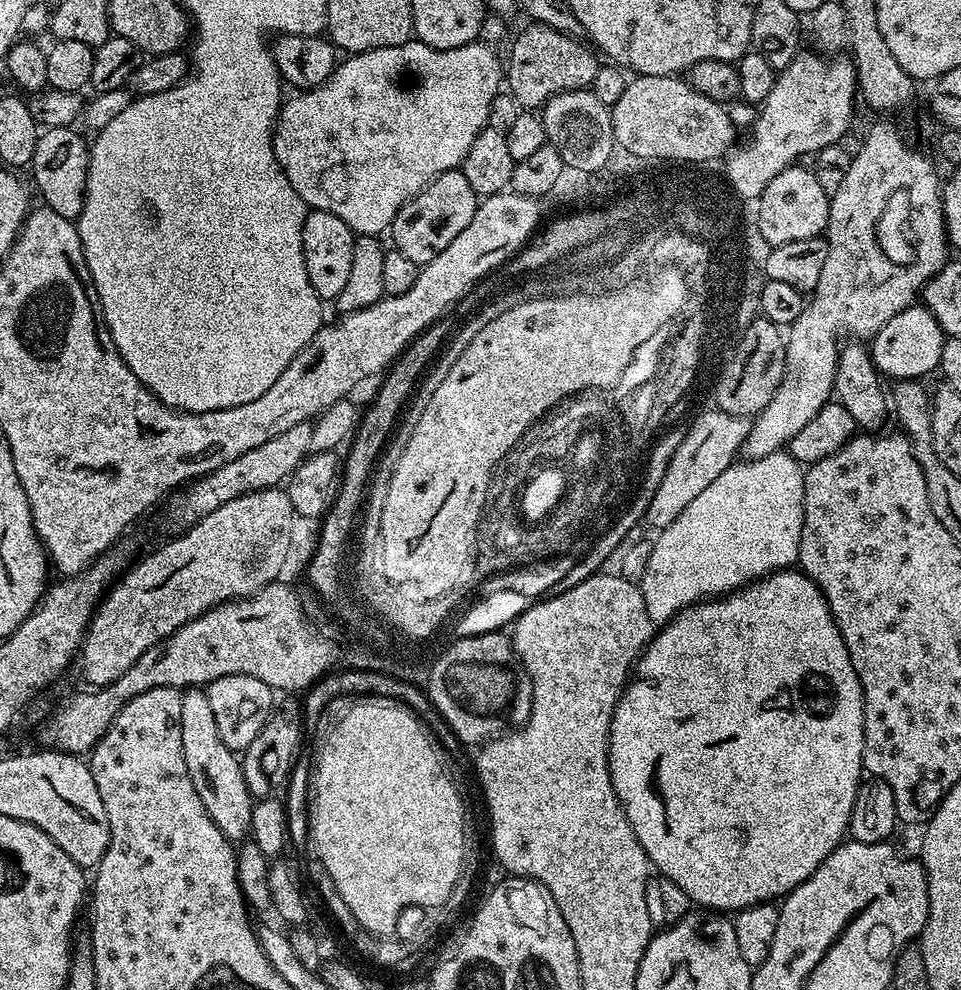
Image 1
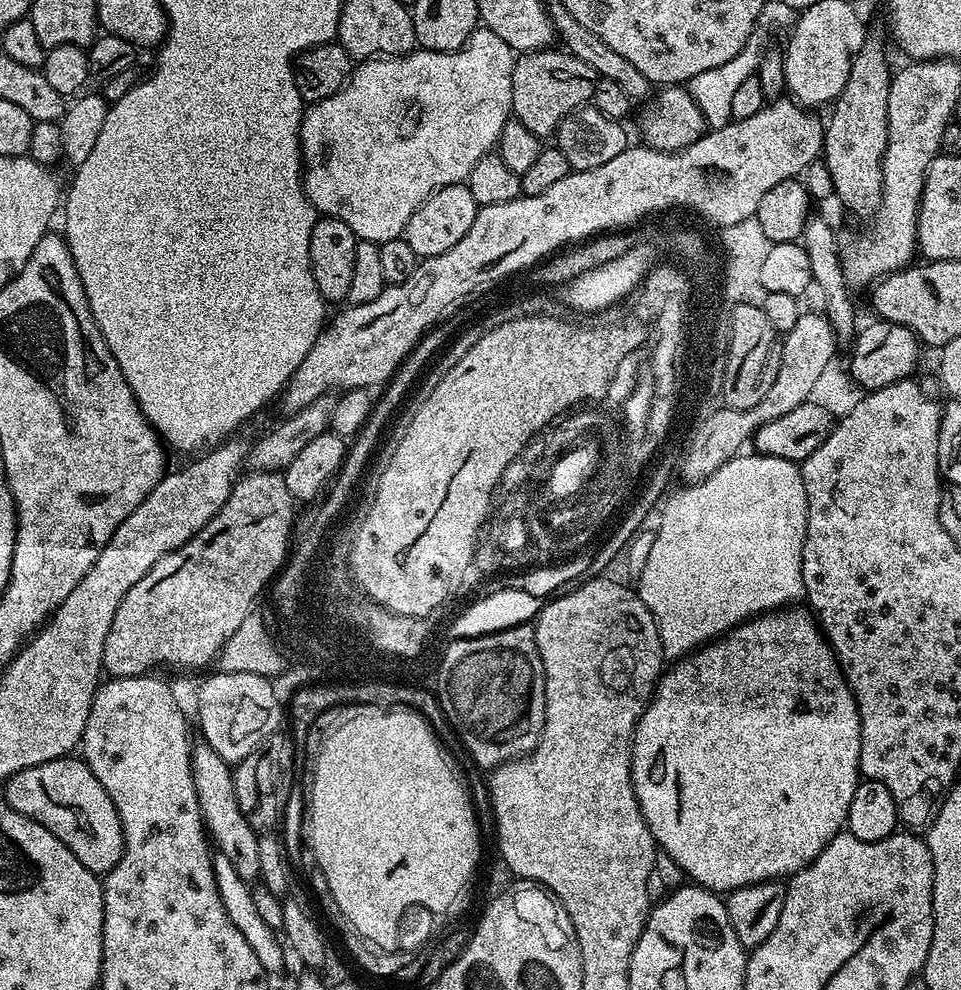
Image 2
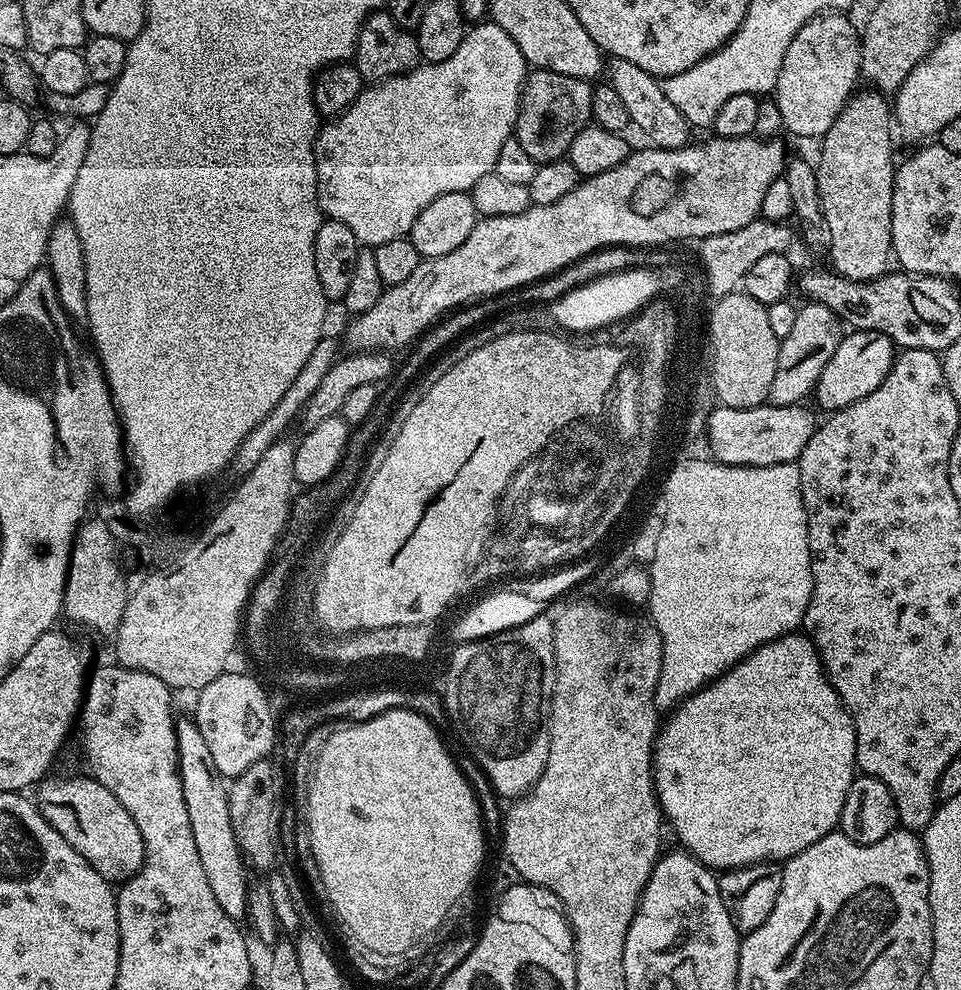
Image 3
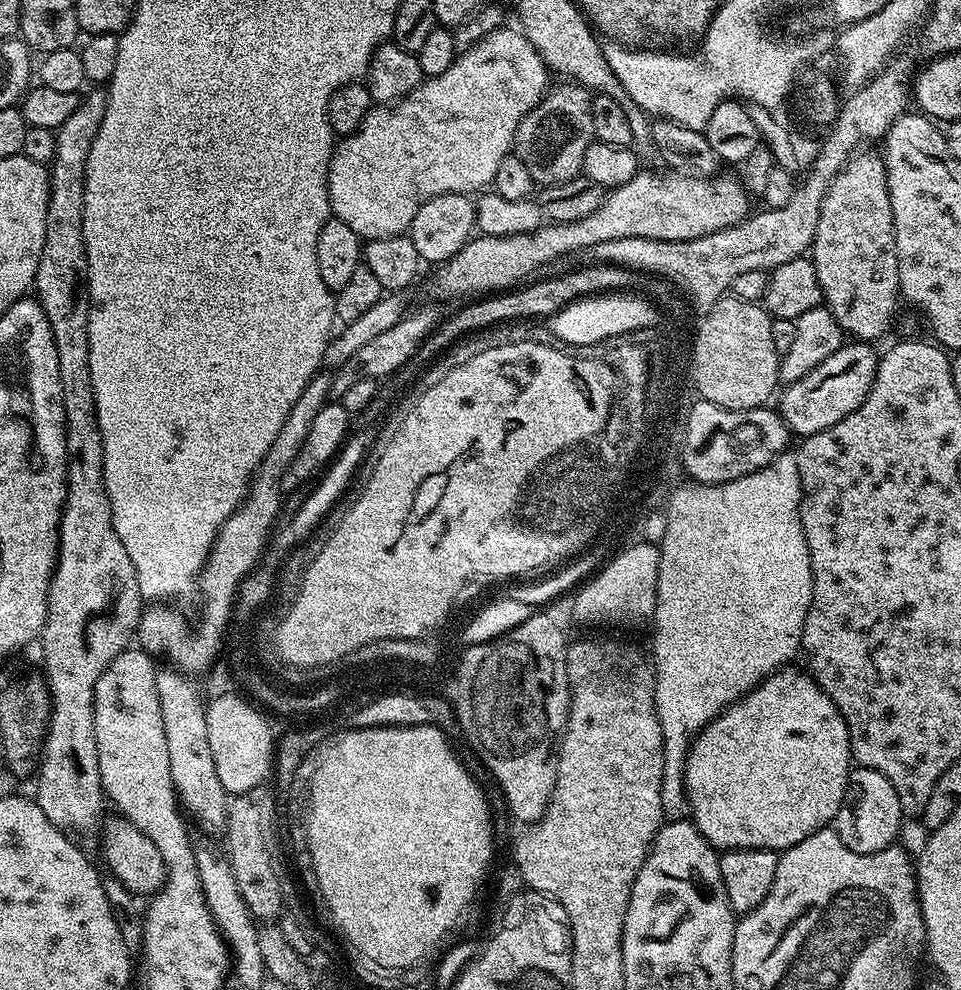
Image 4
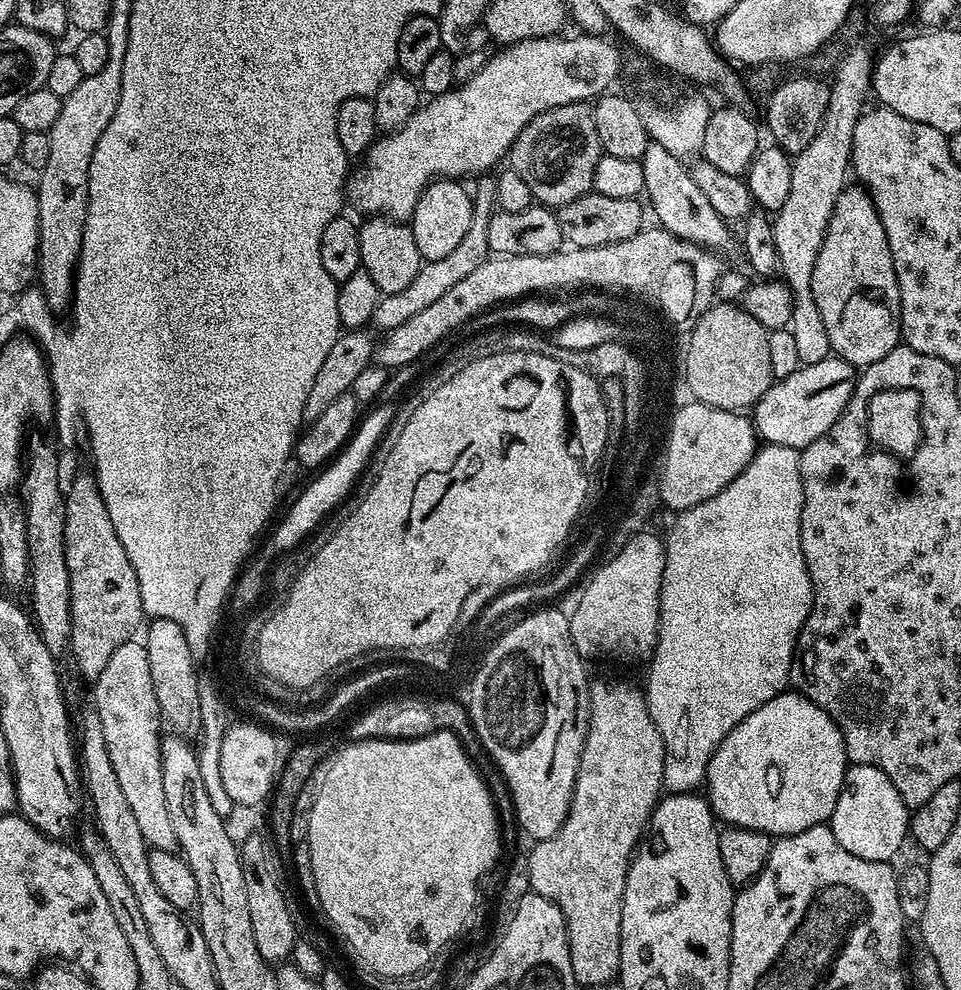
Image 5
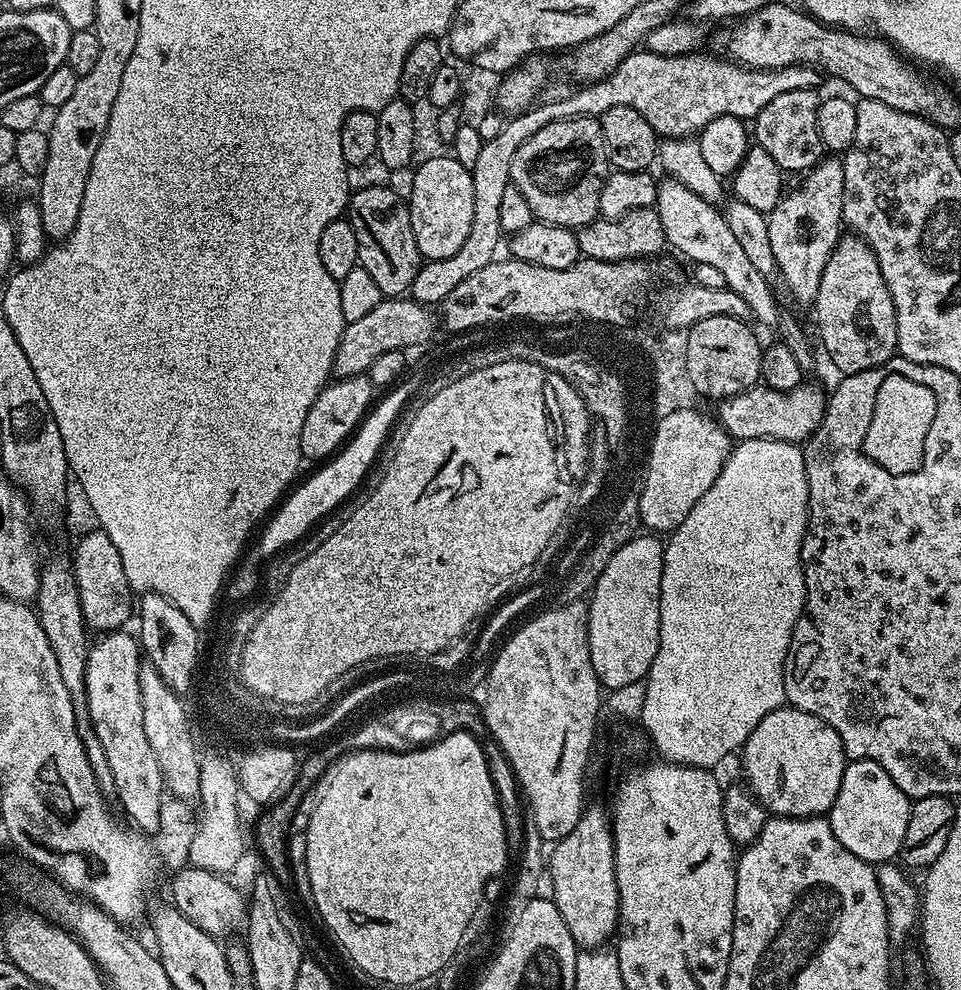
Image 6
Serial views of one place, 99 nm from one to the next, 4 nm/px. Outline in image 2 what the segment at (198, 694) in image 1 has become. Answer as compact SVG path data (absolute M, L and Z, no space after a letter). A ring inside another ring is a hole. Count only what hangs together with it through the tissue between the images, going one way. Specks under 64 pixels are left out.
M206 742L197 743L192 750L192 777L194 790L198 798L200 813L204 819L204 826L214 843L215 849L234 865L234 871L247 884L255 885L260 878L258 866L258 842L260 836L246 822L246 814L238 810L238 798L234 794L233 765L223 760Z

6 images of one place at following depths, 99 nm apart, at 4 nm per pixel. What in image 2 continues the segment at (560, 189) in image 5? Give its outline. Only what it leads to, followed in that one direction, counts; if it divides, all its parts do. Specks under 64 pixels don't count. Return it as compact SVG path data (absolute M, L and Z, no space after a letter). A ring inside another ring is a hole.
M556 46L517 55L512 75L512 116L530 134L551 137L562 118L591 101L597 79L596 71L582 58L574 58L574 54Z

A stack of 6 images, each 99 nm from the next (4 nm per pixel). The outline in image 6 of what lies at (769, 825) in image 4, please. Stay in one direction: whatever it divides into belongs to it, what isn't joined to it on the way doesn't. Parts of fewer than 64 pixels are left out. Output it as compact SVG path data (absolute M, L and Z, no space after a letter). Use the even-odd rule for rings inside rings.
M791 706L779 708L765 716L749 734L742 747L742 754L745 776L743 779L752 795L772 816L823 817L831 810L838 794L838 786L842 782L846 757L839 734L829 724L822 722L822 718L814 718L814 714L806 714Z

